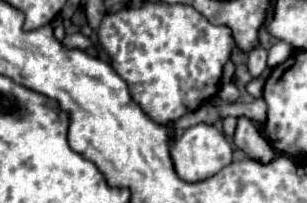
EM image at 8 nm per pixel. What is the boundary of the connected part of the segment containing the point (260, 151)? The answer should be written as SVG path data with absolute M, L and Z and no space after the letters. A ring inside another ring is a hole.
M238 117L236 133L234 133L234 145L242 149L248 157L258 159L262 163L268 163L274 157L274 149L264 137L264 133L254 125L248 117Z

